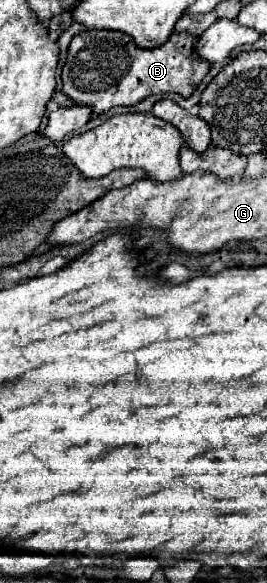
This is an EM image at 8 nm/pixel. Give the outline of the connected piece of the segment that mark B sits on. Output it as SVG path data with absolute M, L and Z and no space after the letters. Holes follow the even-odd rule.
M85 30L73 36L69 44L69 62L61 74L63 94L75 104L89 106L95 114L103 114L115 106L133 106L151 94L191 96L211 68L209 62L197 58L195 44L195 36L173 32L163 46L145 50L119 30ZM189 60L197 62L189 64Z

